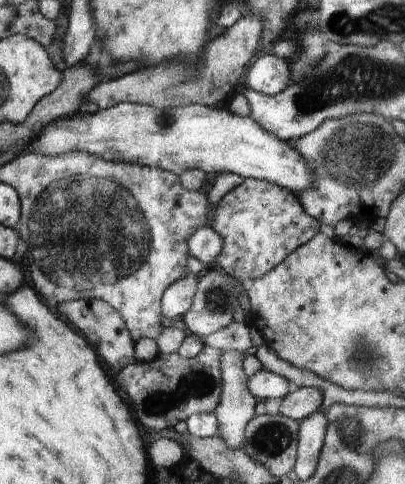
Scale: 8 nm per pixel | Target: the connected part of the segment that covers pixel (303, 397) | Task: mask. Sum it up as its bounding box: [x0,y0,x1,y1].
[279,387,323,423]

